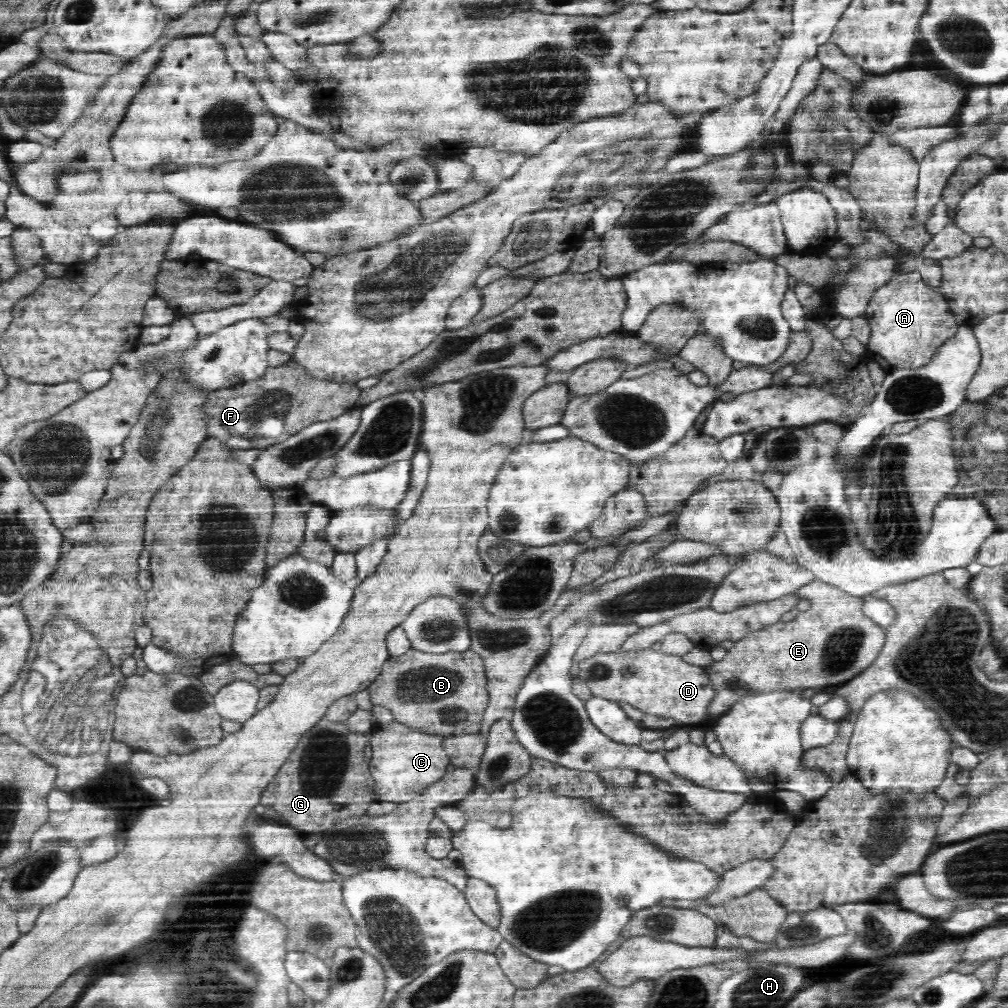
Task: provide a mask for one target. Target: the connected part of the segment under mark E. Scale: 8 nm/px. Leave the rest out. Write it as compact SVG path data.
M816 578L798 588L796 594L810 598L811 608L806 612L800 611L791 622L778 621L744 634L726 650L726 656L722 660L715 661L708 667L714 698L706 706L705 720L710 716L724 715L745 696L790 691L808 694L828 685L839 686L874 662L884 644L884 629L860 613L861 597L852 596L845 590Z

